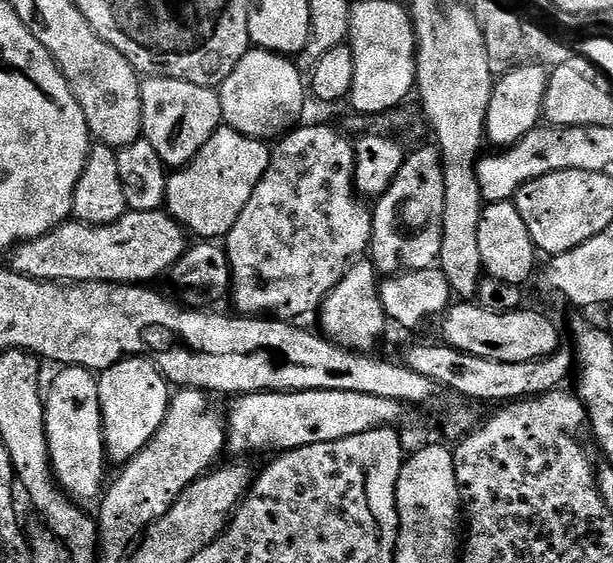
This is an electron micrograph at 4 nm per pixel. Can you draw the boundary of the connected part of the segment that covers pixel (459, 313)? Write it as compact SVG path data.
M453 304L445 311L439 325L440 341L444 345L471 356L483 356L483 360L503 360L503 364L523 364L523 360L550 358L562 345L556 324L547 315L528 308L500 314L487 312L476 304Z

